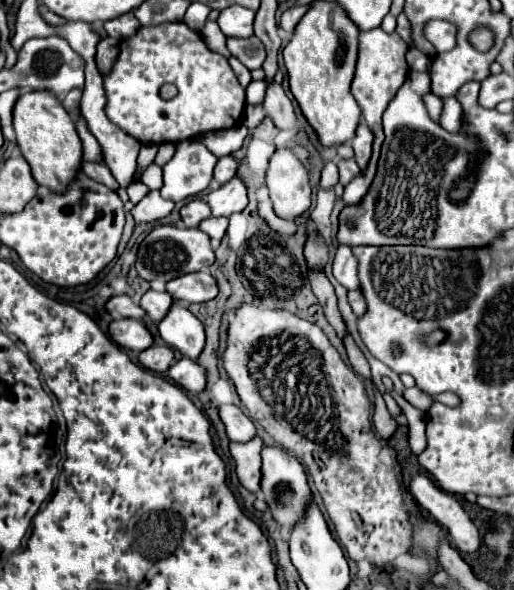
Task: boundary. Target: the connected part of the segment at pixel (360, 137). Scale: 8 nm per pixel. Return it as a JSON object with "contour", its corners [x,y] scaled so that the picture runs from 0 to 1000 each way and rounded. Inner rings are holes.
{"contour":[[[702,205],[695,215],[695,225],[691,225],[691,236],[683,239],[683,249],[691,256],[691,273],[702,283],[702,290],[714,286],[714,276],[722,269],[722,246],[726,246],[726,229],[722,229],[714,208]]]}

